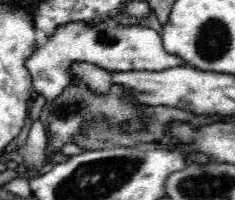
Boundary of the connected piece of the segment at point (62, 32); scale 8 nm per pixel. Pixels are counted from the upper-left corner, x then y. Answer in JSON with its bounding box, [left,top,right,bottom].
[27,19,183,101]

